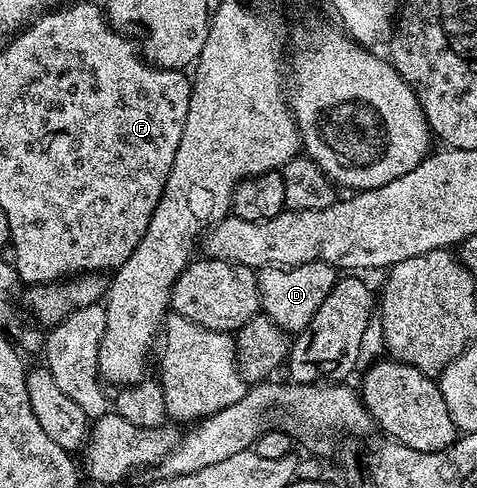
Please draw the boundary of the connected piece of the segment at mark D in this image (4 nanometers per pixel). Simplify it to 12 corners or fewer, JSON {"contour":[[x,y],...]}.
{"contour":[[323,260],[258,272],[261,311],[303,332],[339,278]]}

